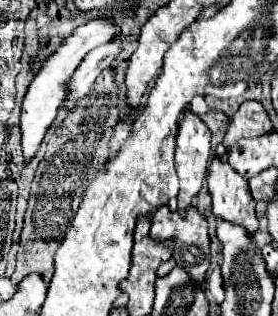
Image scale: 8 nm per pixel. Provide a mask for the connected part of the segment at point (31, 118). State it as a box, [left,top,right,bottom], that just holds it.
[20,16,116,162]

